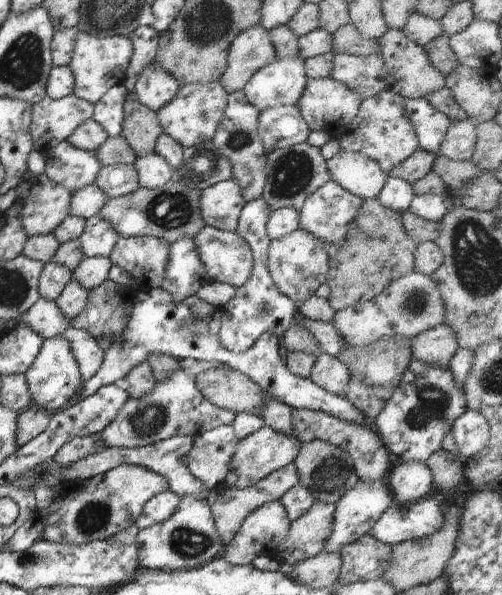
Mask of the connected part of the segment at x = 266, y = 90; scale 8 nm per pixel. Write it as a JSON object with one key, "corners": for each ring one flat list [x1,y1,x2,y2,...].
{"corners":[[277,58,256,71,242,91,259,112,278,106,296,106,307,79,305,60]]}

